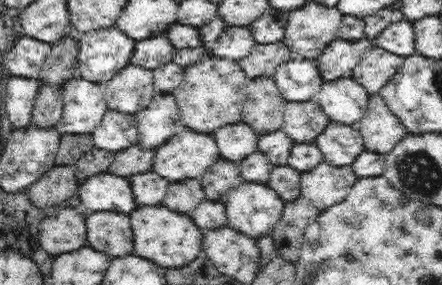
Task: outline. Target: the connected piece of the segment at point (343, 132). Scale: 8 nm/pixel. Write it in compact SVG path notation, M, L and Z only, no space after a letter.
M330 122L315 140L324 161L334 166L351 165L365 149L357 126Z

